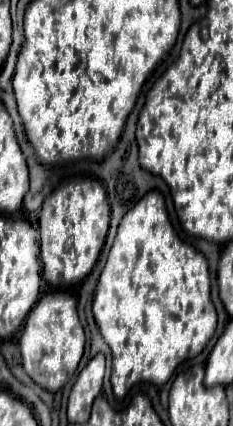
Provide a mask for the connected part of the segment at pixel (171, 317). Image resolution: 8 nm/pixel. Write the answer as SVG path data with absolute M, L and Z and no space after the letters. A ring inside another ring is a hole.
M159 192L145 194L145 198L141 198L123 216L115 244L109 252L107 264L101 272L95 290L93 314L103 340L113 352L111 384L119 400L123 400L131 386L139 382L151 382L157 386L167 384L175 368L183 360L201 354L209 338L213 336L217 326L217 312L211 302L211 280L207 260L199 250L183 244L177 238L167 218L167 212L163 212L163 204L159 202Z

